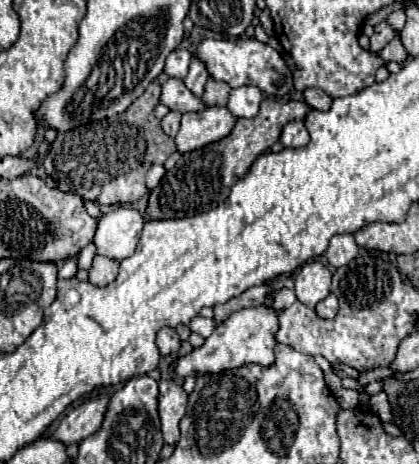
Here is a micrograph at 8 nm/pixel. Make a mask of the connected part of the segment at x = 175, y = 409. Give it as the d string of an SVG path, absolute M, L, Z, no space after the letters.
M159 380L159 416L161 432L167 444L177 444L179 422L185 416L187 392L179 380Z

